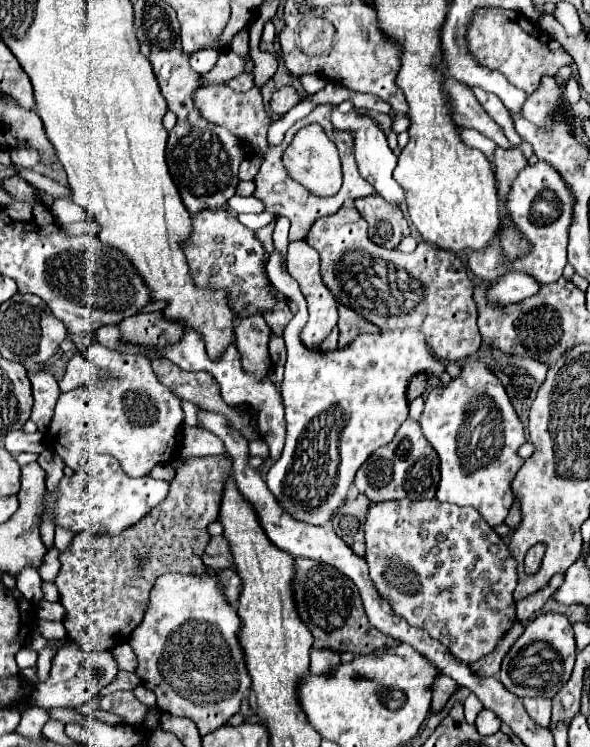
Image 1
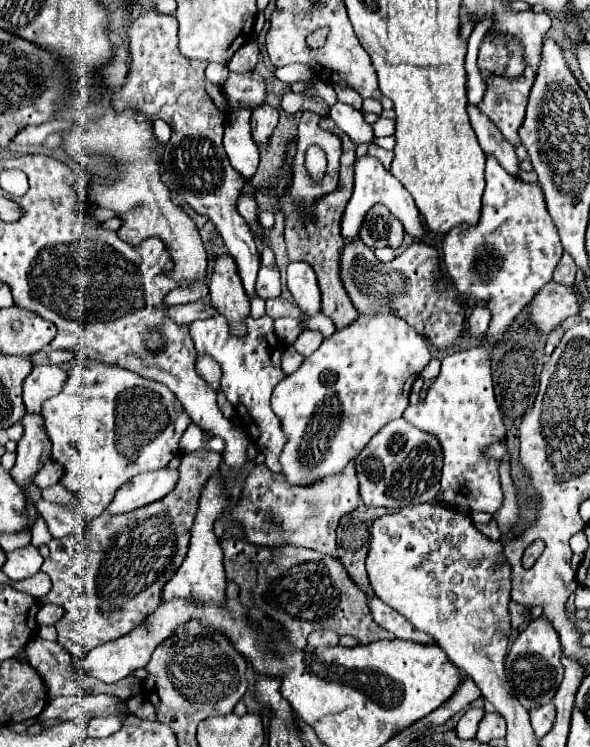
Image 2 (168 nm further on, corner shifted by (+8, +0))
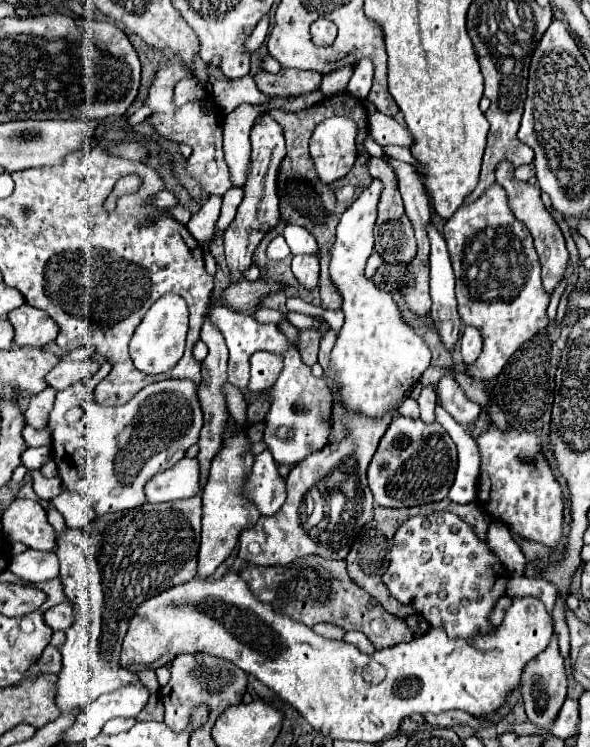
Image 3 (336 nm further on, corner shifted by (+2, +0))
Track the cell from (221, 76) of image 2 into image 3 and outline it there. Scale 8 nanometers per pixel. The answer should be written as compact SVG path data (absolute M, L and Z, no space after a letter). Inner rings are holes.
M243 76L237 80L229 80L229 78L215 80L213 82L213 96L225 114L233 112L241 104L261 106L271 100L271 96L259 92L259 88L251 76Z

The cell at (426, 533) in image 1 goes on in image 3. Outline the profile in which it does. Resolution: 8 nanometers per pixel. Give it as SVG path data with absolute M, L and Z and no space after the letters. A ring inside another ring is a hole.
M435 512L431 516L409 518L395 534L391 548L391 564L385 572L385 586L401 602L413 606L431 626L441 626L451 638L469 638L473 632L489 632L489 614L501 594L505 594L505 582L509 574L501 568L497 556L493 556L485 542L479 540L473 530L451 512Z

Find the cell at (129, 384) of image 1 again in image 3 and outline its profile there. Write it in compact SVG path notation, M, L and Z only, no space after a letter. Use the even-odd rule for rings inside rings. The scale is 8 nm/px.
M106 362L89 380L61 390L49 418L49 428L53 430L53 460L77 470L79 478L75 488L93 502L97 516L145 504L145 484L155 474L179 462L187 448L197 444L203 426L197 384L191 380L159 380L137 392L125 406L99 406L93 398L93 390L111 368Z

